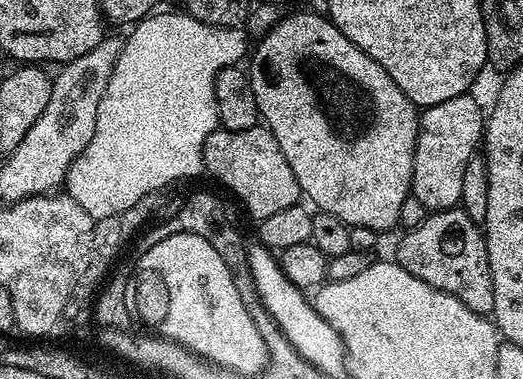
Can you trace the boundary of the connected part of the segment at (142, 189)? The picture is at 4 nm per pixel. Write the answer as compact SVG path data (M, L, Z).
M192 20L153 21L136 23L131 30L133 35L124 39L115 72L97 109L95 133L83 153L70 164L65 176L63 186L69 197L92 211L93 219L115 216L131 208L141 196L164 191L180 178L202 173L201 149L205 146L207 136L219 126L213 87L217 71L240 63L240 58L244 59L250 49L244 29L241 28L202 26Z

